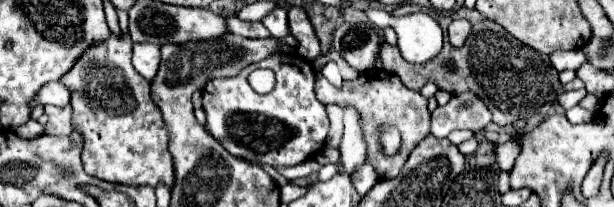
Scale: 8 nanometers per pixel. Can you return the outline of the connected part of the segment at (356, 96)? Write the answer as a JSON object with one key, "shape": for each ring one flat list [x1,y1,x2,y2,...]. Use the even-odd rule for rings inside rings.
{"shape":[[362,72,354,82,344,82,342,88,334,88,330,82,321,74,316,73,316,82,314,86,316,98,324,105,336,104,339,106,352,106,360,114,360,126,364,132,364,140,368,144,366,152,366,162,374,166,376,174,380,180,390,180,396,178,400,168,404,166,408,154,412,148,418,144,428,134,428,124,430,124,430,112,426,108,426,98,420,92,414,92,400,84,400,78,392,76,390,72],[380,124,390,124,396,126,402,134,402,146,396,156,384,156,380,152,378,144,378,126]]}

